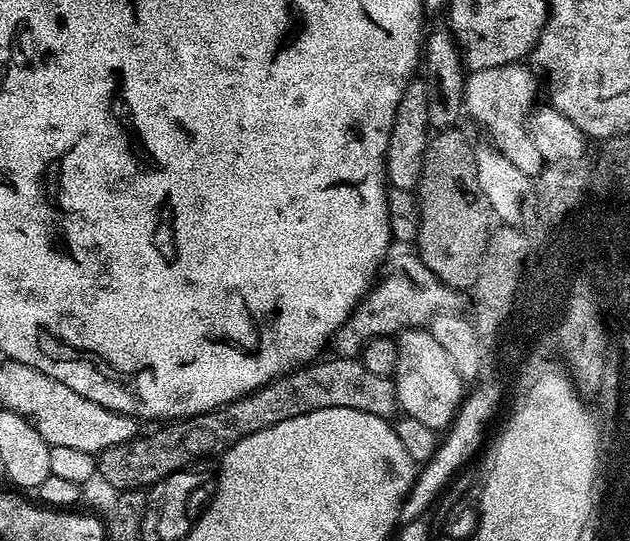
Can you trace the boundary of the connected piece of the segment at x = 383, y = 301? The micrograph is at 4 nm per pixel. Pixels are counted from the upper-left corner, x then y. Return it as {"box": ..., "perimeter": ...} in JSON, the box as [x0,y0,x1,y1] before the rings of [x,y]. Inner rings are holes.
{"box":[331,253,462,358],"perimeter":[[[394,253],[381,267],[374,283],[365,293],[365,297],[357,303],[357,306],[347,316],[347,320],[333,333],[331,339],[332,353],[338,358],[357,358],[362,353],[365,346],[377,337],[396,336],[402,334],[404,330],[428,327],[429,321],[437,314],[453,312],[458,309],[462,295],[451,286],[446,286],[445,281],[436,274],[423,260],[418,258],[416,253],[409,254]]]}

